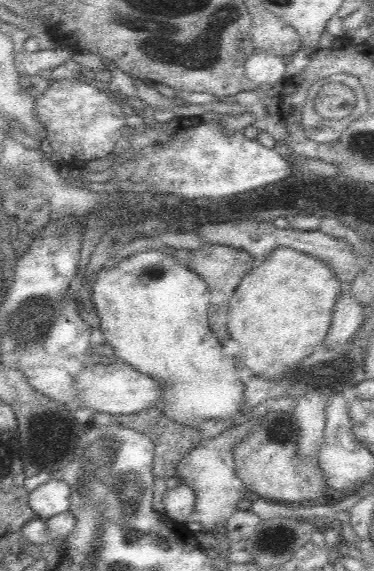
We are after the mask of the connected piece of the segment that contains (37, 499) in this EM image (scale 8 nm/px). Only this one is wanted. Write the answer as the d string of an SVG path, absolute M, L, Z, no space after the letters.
M50 476L50 480L46 484L38 486L34 492L30 492L28 506L36 512L36 518L48 520L62 512L68 512L70 498L72 498L70 486L62 478Z

